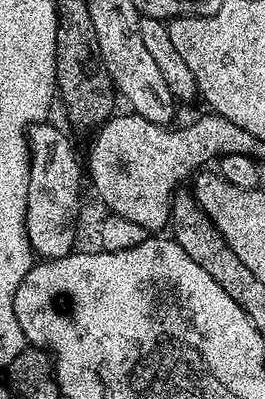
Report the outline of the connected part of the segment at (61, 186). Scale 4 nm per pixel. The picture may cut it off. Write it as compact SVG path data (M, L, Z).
M41 123L33 125L28 131L28 194L26 195L26 235L30 239L30 247L33 254L37 258L45 261L57 261L58 258L66 256L68 253L73 252L76 241L76 220L80 217L80 177L82 181L82 161L76 158L76 149L72 146L72 141L60 129L55 129L52 123Z

